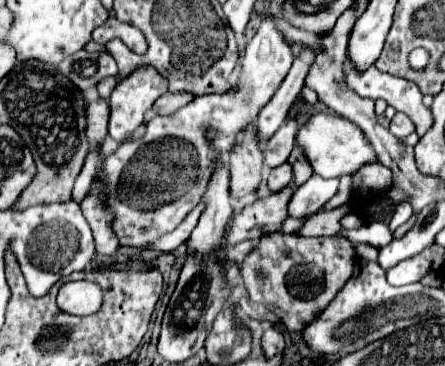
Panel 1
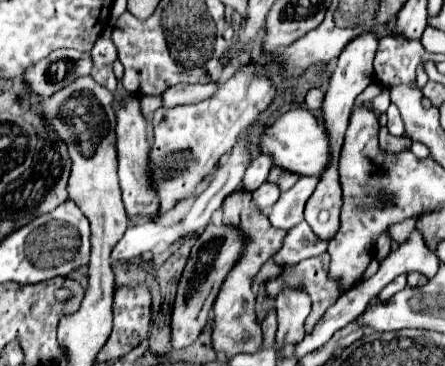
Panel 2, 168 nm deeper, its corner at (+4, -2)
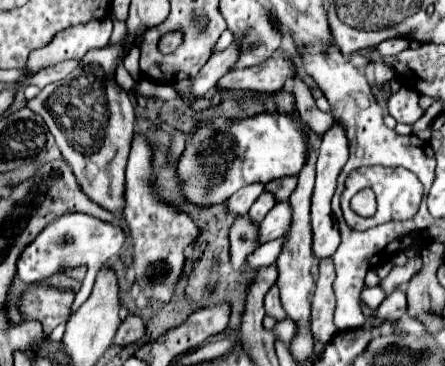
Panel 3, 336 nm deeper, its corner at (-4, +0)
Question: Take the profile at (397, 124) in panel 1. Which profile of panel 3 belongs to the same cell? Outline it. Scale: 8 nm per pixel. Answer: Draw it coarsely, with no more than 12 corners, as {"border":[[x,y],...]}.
{"border":[[402,85],[386,111],[412,125],[422,117],[420,93]]}

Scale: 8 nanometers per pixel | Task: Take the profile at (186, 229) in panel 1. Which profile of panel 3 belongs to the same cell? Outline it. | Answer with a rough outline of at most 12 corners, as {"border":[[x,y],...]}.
{"border":[[68,213],[24,249],[16,277],[38,283],[88,273],[126,243],[120,223]]}

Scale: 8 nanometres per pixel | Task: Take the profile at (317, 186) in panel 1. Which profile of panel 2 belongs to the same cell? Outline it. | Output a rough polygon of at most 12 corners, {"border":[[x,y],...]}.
{"border":[[300,177],[268,211],[270,225],[288,231],[302,223],[318,177]]}

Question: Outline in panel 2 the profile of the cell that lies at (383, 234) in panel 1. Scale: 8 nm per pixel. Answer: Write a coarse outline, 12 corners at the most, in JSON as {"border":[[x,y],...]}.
{"border":[[306,221],[292,227],[274,263],[298,263],[326,251]]}

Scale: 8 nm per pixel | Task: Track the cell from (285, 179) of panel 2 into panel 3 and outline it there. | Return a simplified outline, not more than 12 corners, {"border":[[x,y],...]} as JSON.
{"border":[[296,177],[272,179],[266,191],[286,201],[296,189]]}

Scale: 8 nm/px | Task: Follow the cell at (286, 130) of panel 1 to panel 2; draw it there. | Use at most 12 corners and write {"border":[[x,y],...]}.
{"border":[[258,155],[250,163],[240,187],[256,191],[266,181],[272,159]]}

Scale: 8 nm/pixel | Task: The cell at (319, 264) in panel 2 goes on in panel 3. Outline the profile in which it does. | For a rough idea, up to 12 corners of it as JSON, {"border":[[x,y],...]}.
{"border":[[320,259],[312,303],[312,335],[330,343],[336,335],[334,263]]}

